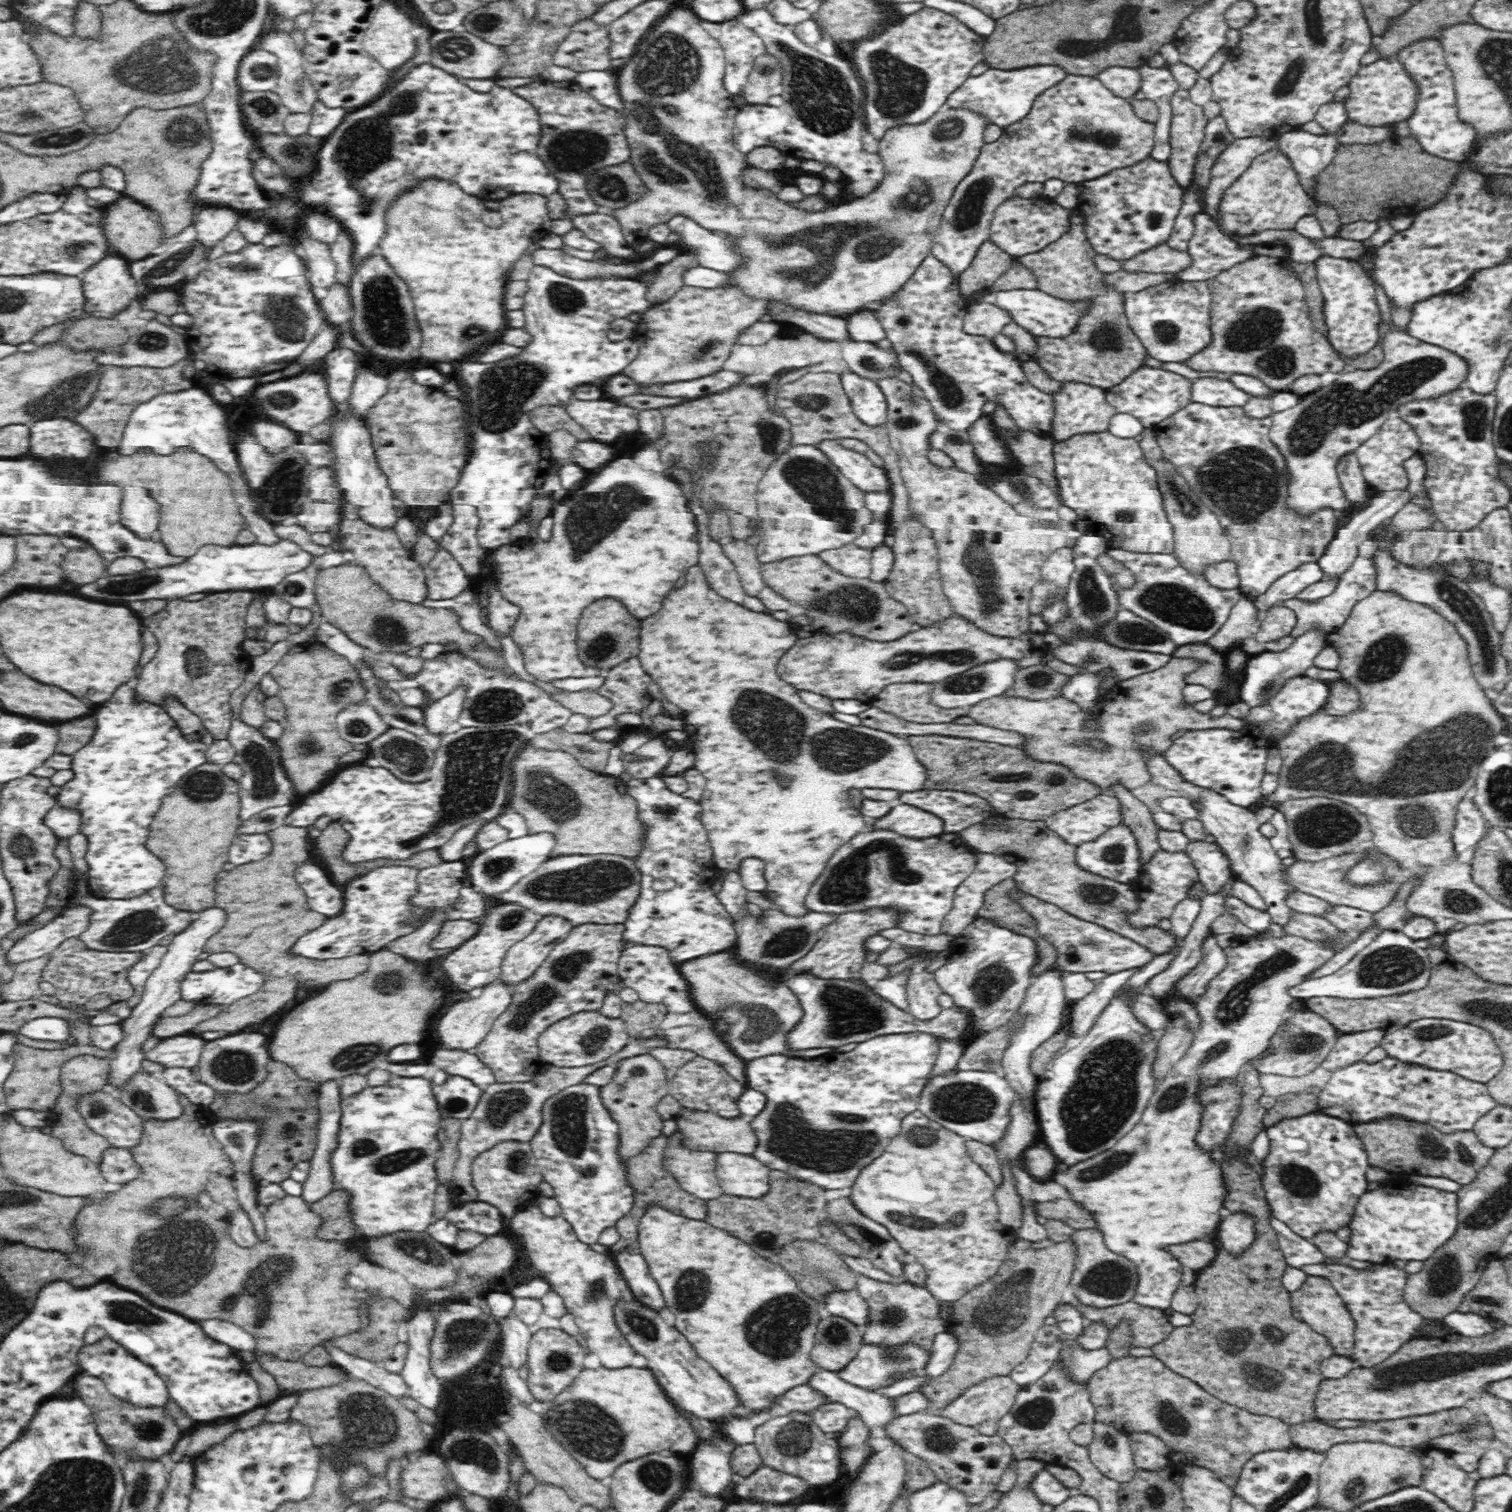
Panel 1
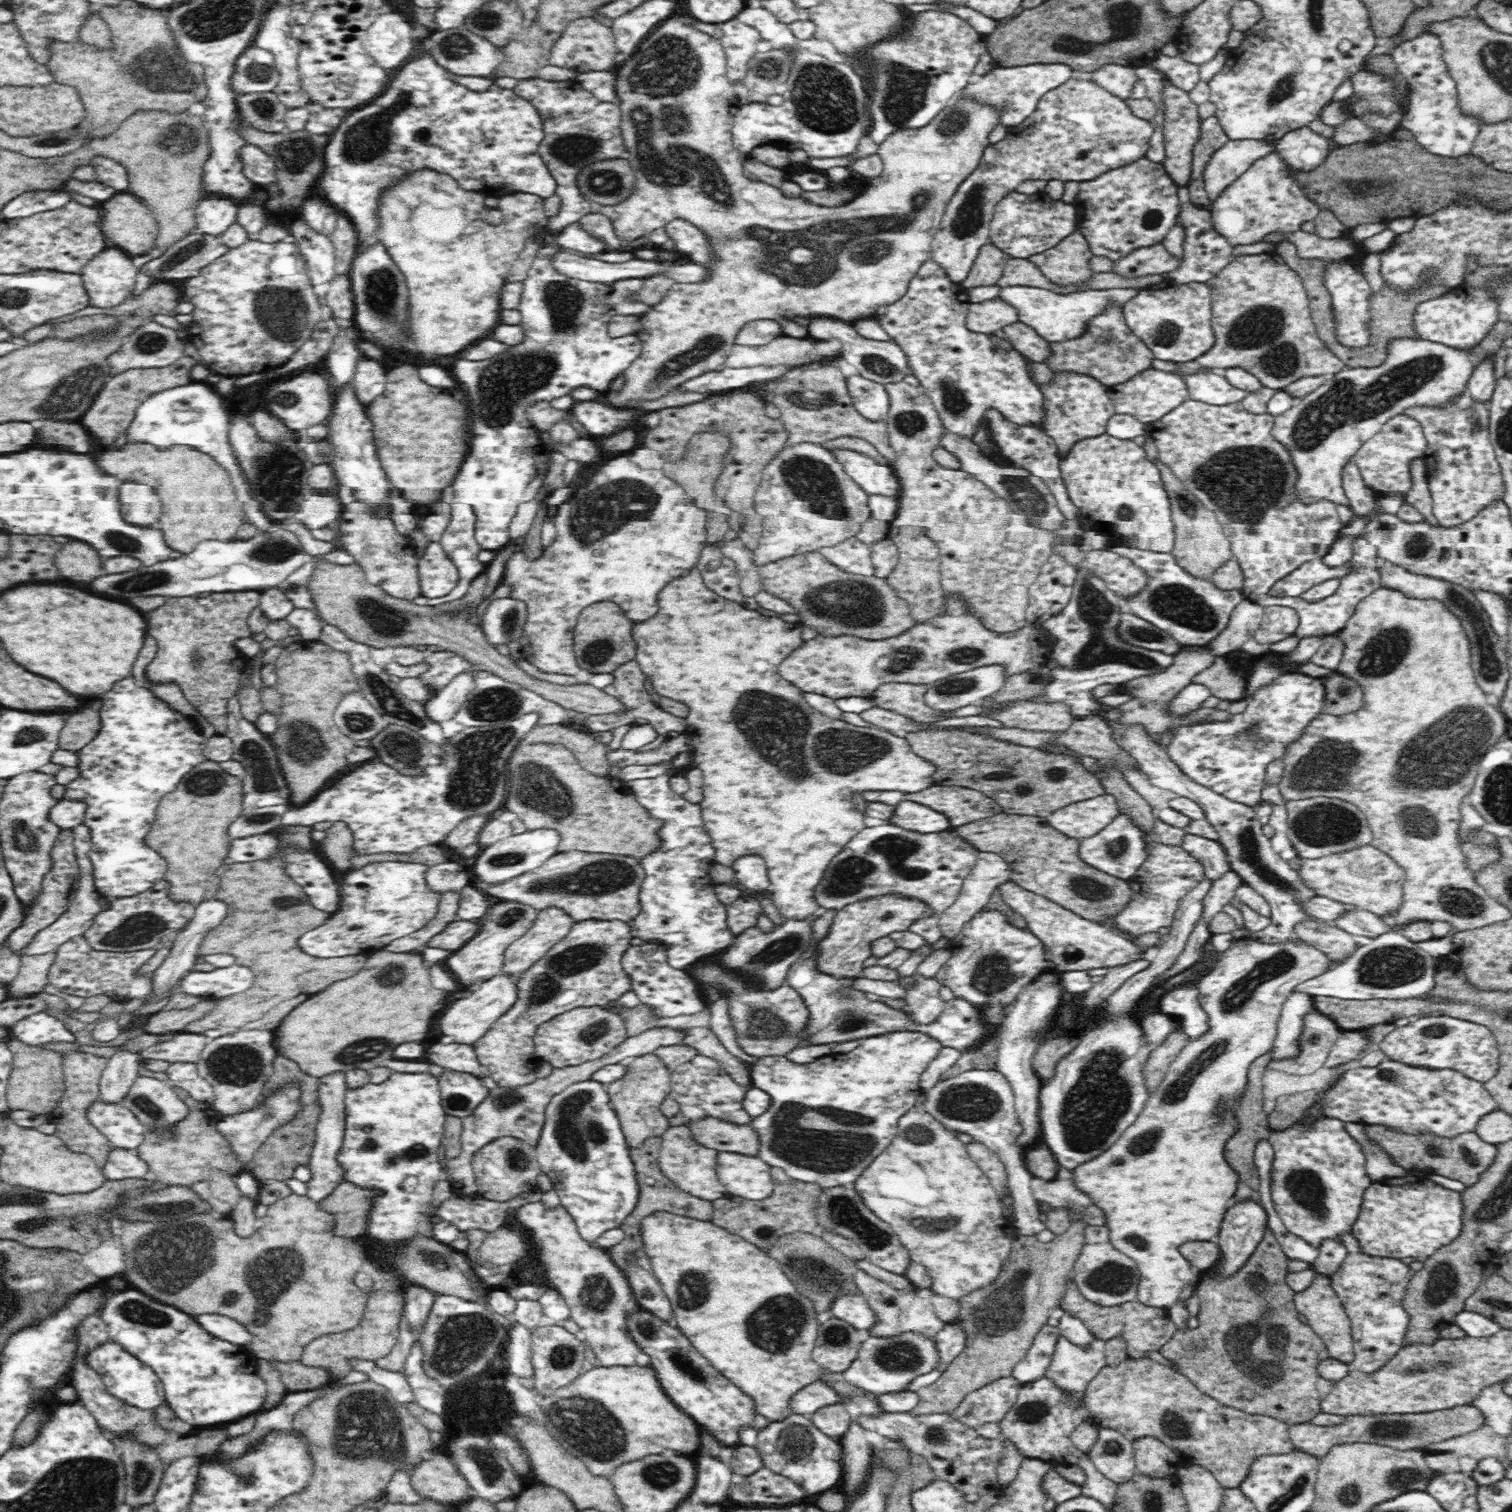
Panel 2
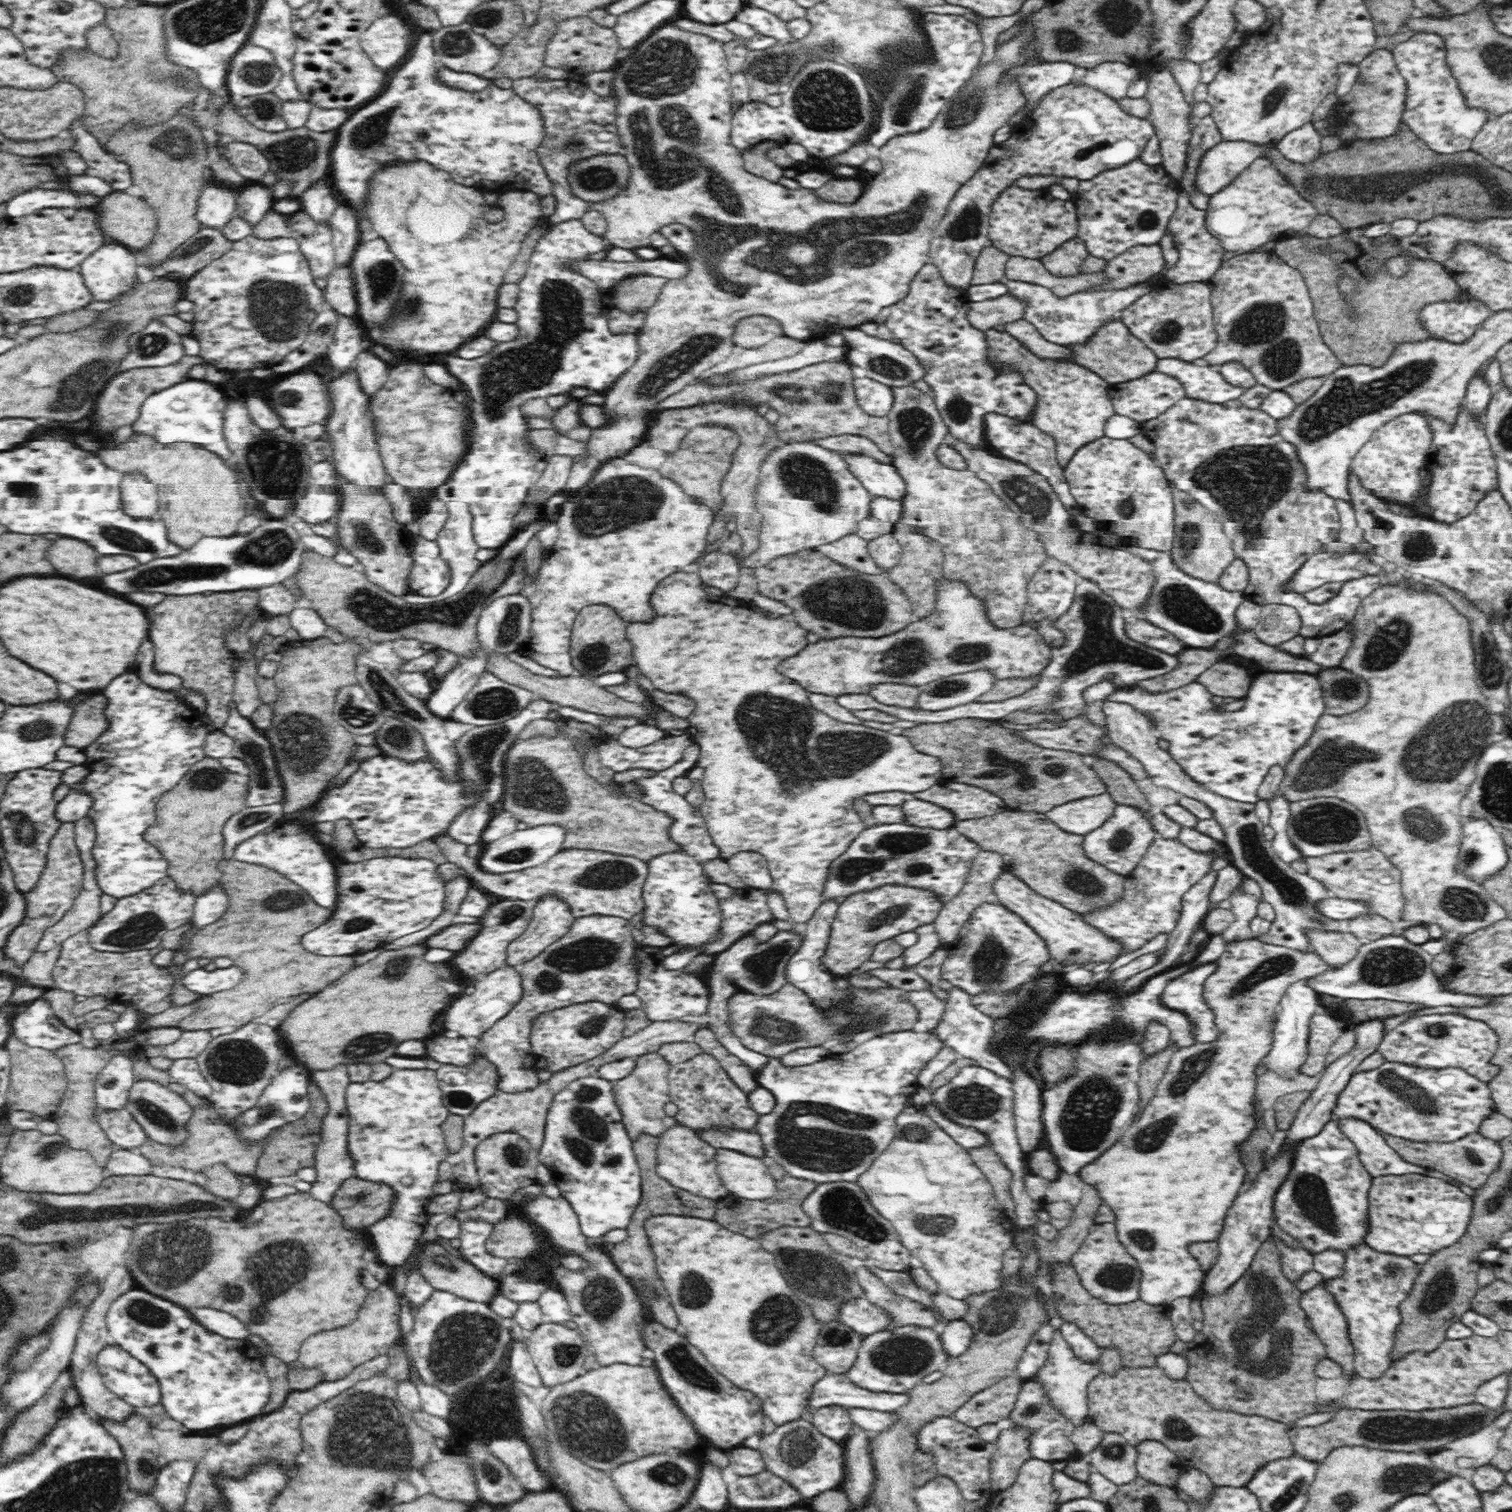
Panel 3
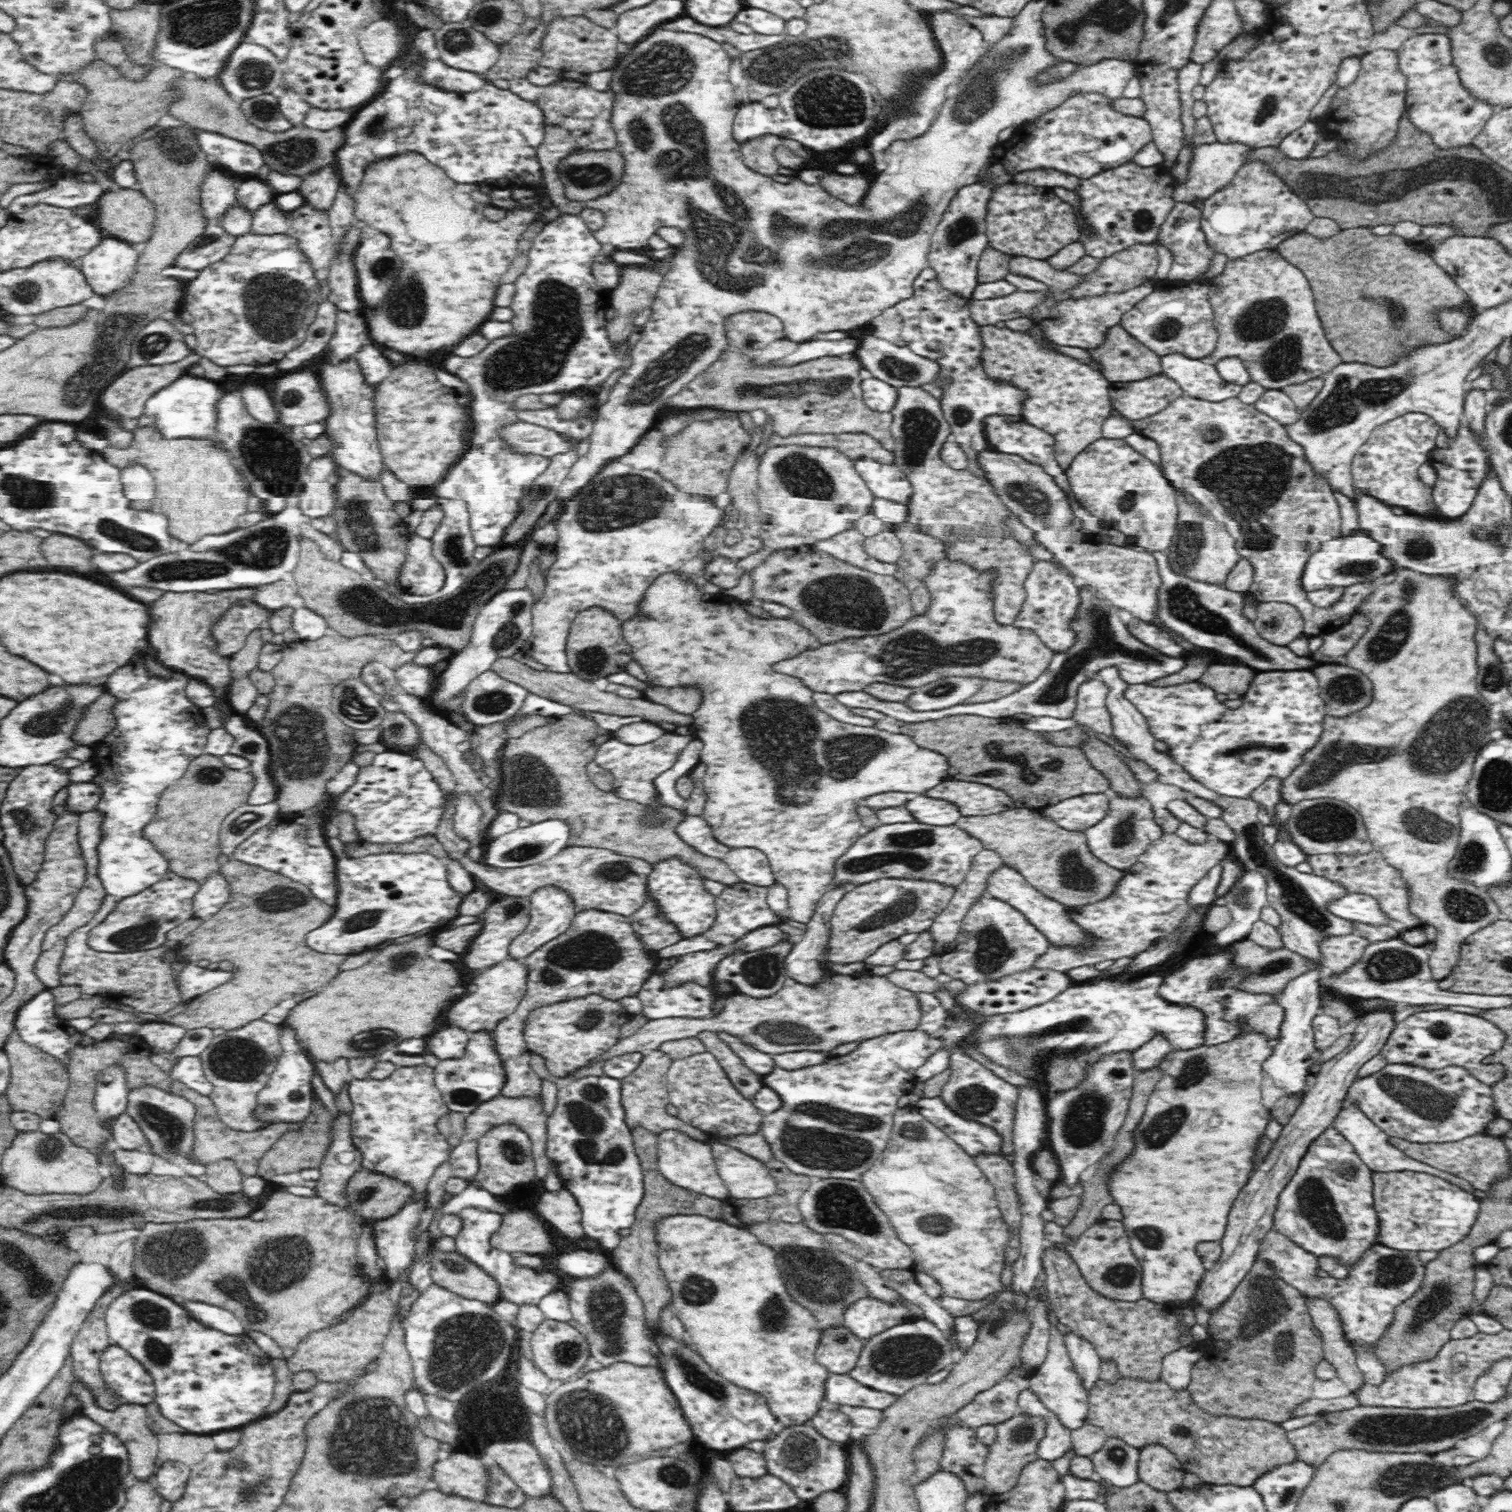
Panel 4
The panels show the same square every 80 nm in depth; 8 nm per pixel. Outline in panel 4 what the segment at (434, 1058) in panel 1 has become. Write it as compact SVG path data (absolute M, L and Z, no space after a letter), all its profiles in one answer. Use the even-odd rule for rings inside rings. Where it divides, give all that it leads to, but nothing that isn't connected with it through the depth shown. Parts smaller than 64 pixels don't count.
M446 1026L440 1032L436 1032L432 1038L428 1038L427 1050L441 1060L461 1058L466 1042L472 1037L469 1030L463 1030L459 1026Z

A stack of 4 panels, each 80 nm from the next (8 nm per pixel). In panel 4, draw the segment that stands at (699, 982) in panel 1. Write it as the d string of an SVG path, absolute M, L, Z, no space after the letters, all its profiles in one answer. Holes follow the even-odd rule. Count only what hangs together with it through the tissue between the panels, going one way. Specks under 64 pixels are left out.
M870 971L857 975L828 972L814 984L802 984L787 977L784 986L772 996L752 998L734 992L725 999L725 1003L725 1007L712 1017L648 1019L634 1034L619 1040L596 1059L606 1060L626 1052L646 1055L662 1043L697 1037L706 1031L736 1035L742 1042L772 1056L803 1050L830 1053L840 1044L860 1044L882 1034L914 1030L921 1019L917 993L896 986L886 975Z

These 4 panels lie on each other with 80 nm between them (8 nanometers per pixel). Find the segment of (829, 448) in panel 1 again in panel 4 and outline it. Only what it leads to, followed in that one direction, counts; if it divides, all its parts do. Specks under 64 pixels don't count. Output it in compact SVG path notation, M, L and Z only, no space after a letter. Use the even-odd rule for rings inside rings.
M861 458L854 460L854 466L855 472L863 478L875 498L885 498L903 505L909 503L913 488L899 465Z

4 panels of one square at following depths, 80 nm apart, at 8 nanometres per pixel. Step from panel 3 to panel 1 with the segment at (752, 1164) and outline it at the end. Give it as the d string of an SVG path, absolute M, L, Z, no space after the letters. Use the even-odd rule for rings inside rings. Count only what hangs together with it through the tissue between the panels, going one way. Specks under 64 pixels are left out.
M717 1154L715 1175L723 1193L732 1197L762 1198L770 1189L768 1169L753 1155Z

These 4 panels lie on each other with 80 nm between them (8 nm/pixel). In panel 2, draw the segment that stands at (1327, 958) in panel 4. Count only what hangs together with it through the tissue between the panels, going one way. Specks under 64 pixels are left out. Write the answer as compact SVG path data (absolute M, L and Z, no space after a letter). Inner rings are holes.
M1306 919L1294 926L1293 932L1300 940L1321 950L1332 963L1345 961L1359 947L1353 934L1333 923Z

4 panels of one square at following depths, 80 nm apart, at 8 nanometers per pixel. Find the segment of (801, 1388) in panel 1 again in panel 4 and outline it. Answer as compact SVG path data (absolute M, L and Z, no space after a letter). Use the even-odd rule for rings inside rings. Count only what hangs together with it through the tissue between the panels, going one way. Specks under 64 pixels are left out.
M831 1374L825 1382L825 1399L836 1404L884 1410L896 1400L895 1394L867 1388L849 1374Z

